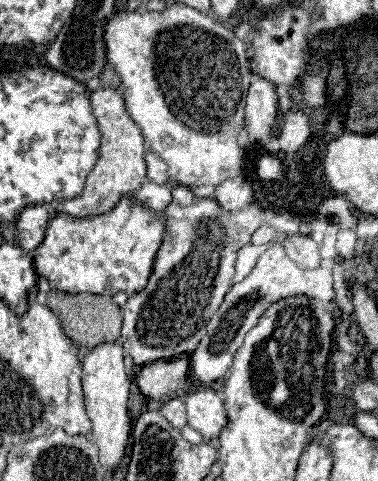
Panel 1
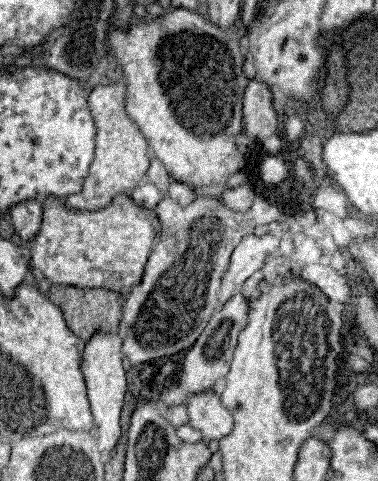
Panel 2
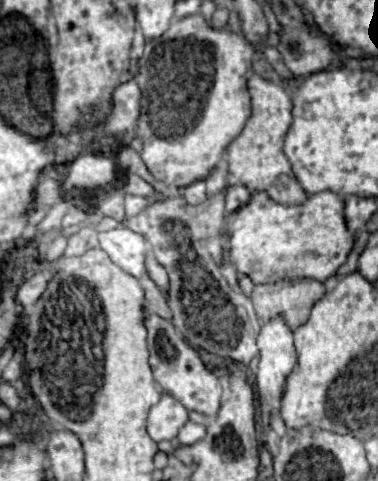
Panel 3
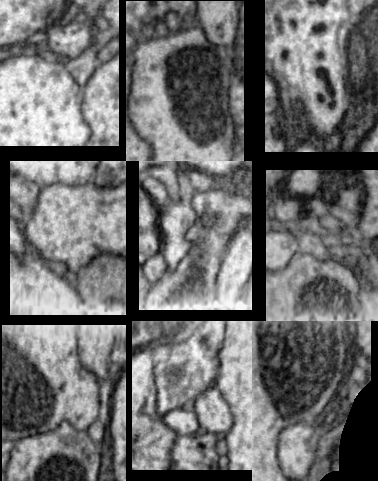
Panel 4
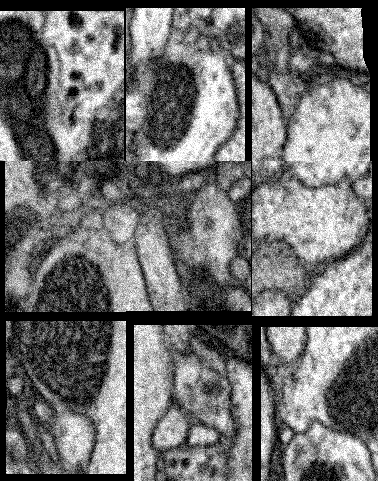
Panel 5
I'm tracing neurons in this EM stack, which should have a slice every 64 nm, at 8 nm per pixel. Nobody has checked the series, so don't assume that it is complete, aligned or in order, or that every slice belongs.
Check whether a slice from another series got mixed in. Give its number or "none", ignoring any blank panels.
none

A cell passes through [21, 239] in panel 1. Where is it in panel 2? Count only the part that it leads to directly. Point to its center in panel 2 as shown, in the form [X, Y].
[25, 217]

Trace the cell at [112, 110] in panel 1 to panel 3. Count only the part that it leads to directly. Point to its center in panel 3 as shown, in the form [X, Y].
[256, 158]

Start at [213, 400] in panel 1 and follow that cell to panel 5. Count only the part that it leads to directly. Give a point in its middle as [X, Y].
[170, 433]

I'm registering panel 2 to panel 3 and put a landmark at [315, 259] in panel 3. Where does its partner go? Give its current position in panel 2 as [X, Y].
[62, 259]

